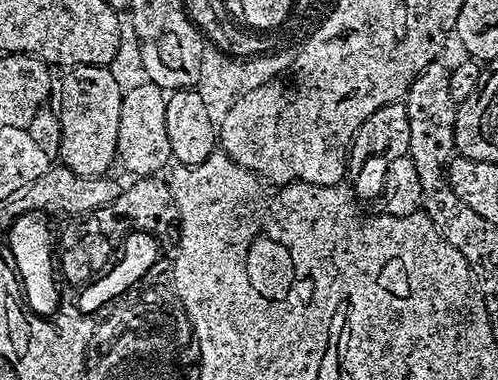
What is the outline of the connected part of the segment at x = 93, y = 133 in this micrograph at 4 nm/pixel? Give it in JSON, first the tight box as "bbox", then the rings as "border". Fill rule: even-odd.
{"bbox":[59,63,122,176],"border":[[[83,63],[68,68],[64,74],[65,80],[59,83],[60,158],[64,166],[75,174],[104,176],[109,171],[108,167],[117,159],[122,87],[117,84],[108,66],[96,67]]]}

